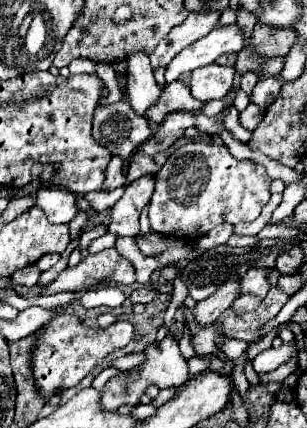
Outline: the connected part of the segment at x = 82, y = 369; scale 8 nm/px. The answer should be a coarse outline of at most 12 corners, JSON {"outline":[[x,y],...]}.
{"outline":[[55,318],[33,352],[35,384],[47,396],[75,386],[135,336],[129,322],[89,330]]}

